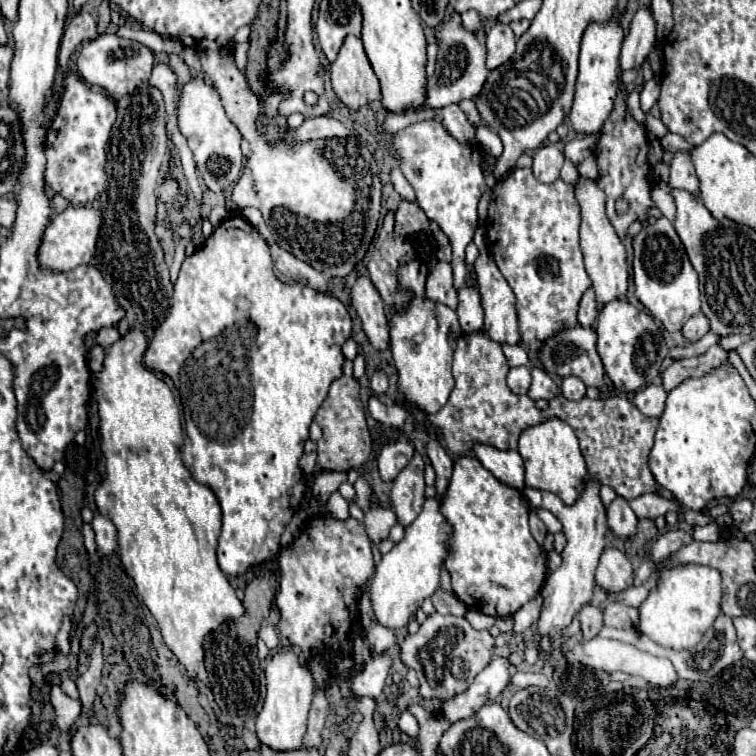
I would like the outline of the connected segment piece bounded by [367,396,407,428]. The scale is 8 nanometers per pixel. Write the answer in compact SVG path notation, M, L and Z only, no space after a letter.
M377 396L369 398L367 410L376 421L395 428L401 428L403 420L407 418L407 412L401 406L385 406L383 402L379 402Z

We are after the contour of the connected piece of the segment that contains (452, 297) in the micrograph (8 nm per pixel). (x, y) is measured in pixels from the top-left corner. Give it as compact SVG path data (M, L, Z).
M439 262L433 272L427 276L425 298L431 302L441 302L449 308L457 308L457 290L453 286L453 270L451 264Z

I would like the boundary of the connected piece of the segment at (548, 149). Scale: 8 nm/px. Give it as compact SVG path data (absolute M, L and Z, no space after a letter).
M545 144L533 154L533 174L537 180L549 184L559 178L559 170L565 162L565 156L553 144Z

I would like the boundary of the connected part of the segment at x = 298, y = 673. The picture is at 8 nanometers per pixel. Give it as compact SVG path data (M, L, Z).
M287 644L269 658L265 666L265 676L267 676L267 696L255 720L257 738L259 742L279 750L301 748L305 726L307 726L307 712L315 690L315 680L311 676L311 670L305 664L301 664L295 648Z

